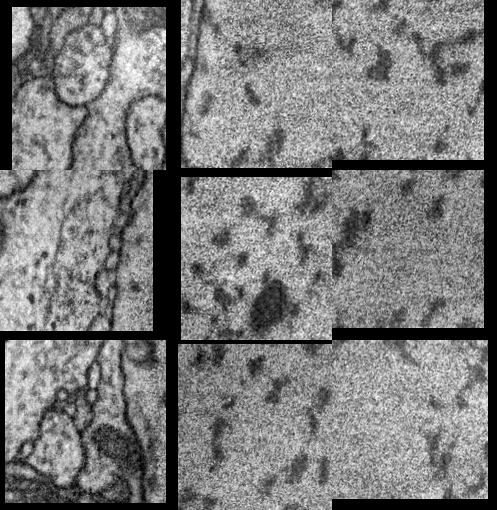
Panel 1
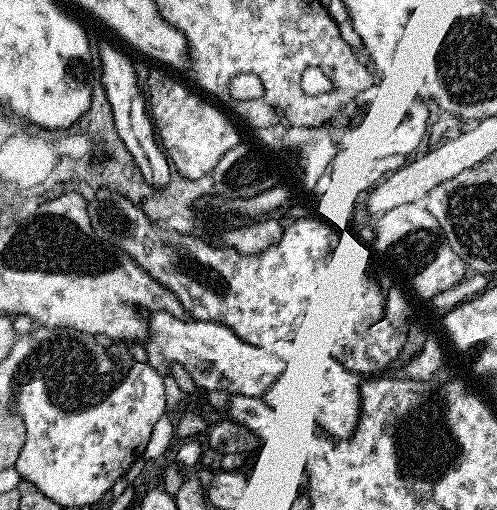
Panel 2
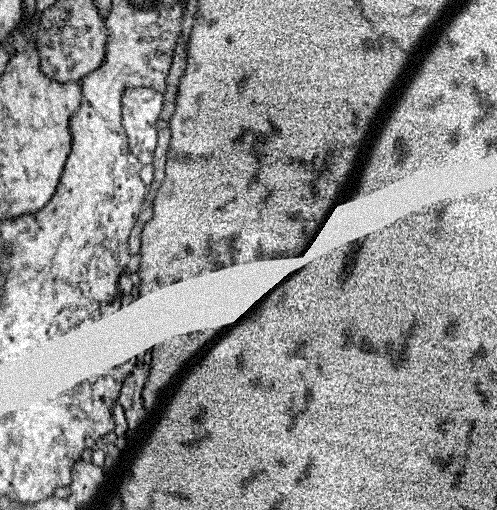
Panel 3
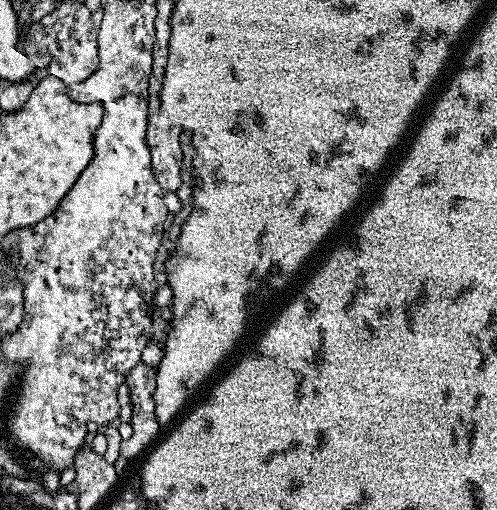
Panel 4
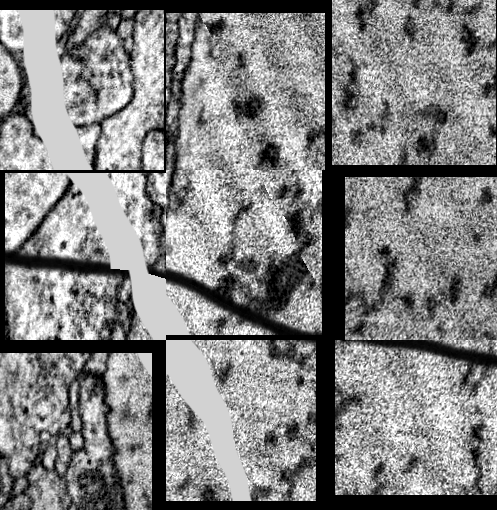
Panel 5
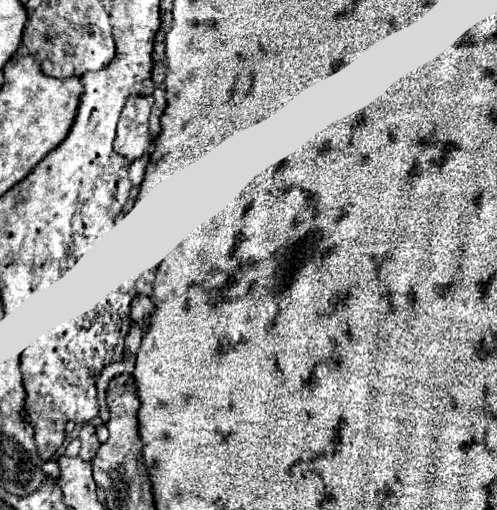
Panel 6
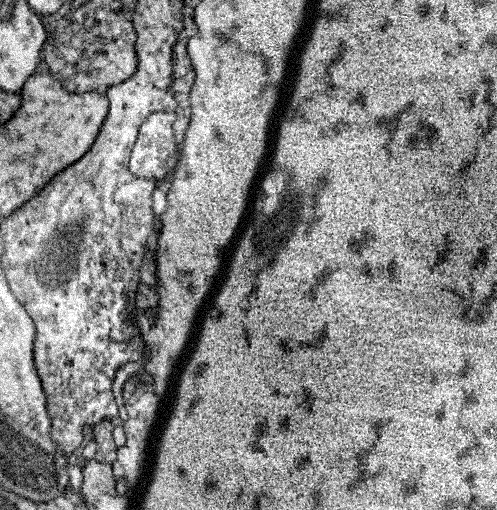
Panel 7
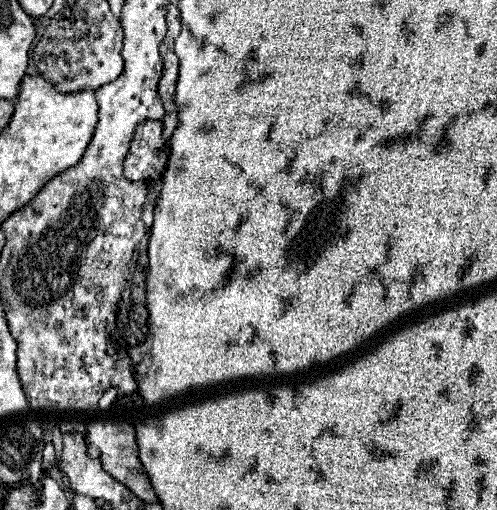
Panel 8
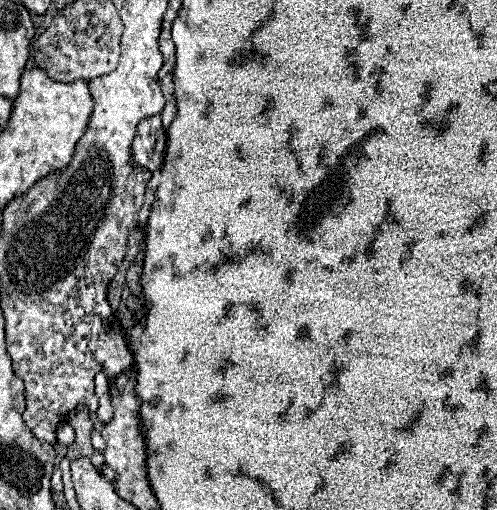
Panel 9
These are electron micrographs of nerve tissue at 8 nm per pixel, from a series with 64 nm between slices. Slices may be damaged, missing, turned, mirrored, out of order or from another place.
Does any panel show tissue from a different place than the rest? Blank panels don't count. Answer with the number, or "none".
2

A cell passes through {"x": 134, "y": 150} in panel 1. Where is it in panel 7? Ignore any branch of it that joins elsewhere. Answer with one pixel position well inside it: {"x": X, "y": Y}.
{"x": 155, "y": 156}

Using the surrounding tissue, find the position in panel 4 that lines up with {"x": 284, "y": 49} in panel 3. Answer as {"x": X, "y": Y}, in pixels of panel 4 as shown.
{"x": 272, "y": 58}

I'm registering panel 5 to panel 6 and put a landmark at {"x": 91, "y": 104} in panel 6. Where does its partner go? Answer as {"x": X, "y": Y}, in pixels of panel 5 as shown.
{"x": 114, "y": 150}

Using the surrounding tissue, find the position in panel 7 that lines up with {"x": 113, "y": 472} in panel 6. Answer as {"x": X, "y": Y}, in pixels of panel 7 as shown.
{"x": 131, "y": 470}

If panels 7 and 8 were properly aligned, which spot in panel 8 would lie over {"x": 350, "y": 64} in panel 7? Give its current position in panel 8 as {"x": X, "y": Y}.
{"x": 373, "y": 80}

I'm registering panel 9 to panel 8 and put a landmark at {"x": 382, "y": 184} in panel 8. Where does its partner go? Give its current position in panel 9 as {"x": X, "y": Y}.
{"x": 378, "y": 170}

